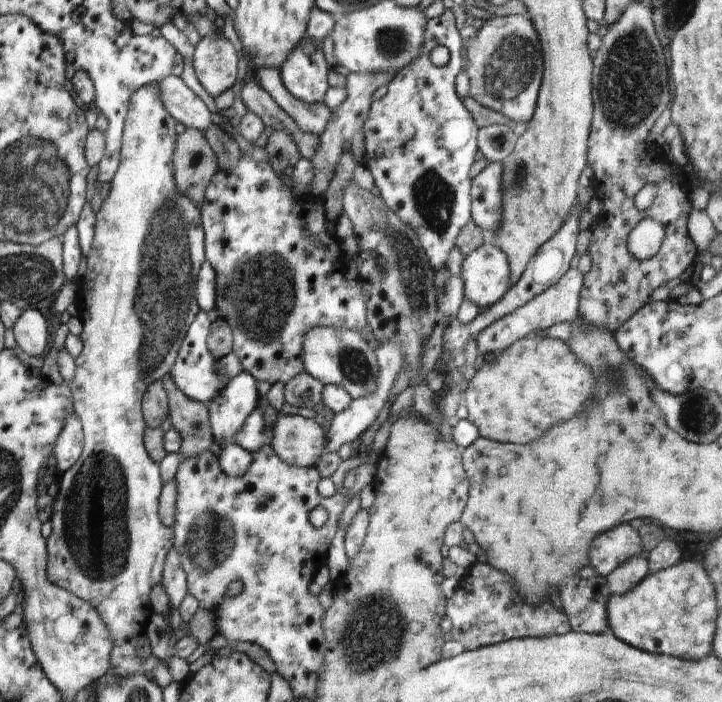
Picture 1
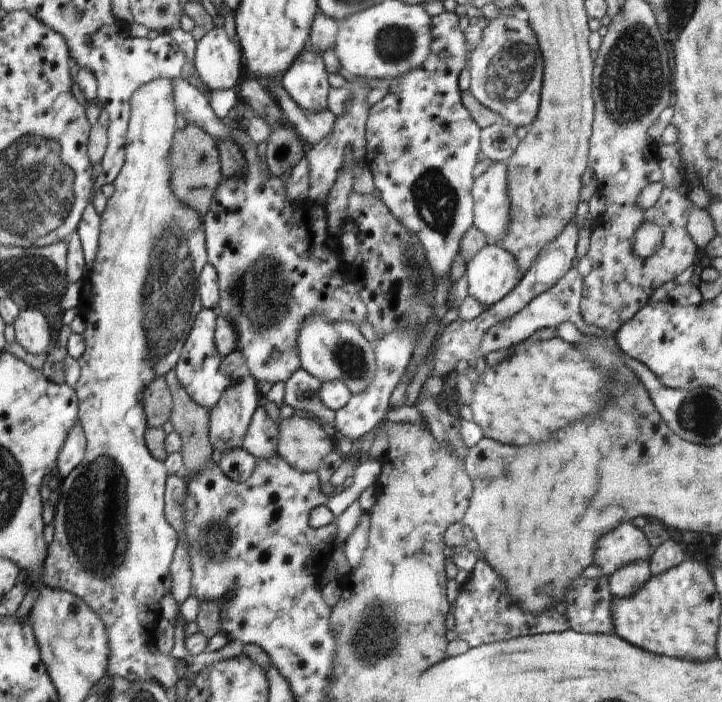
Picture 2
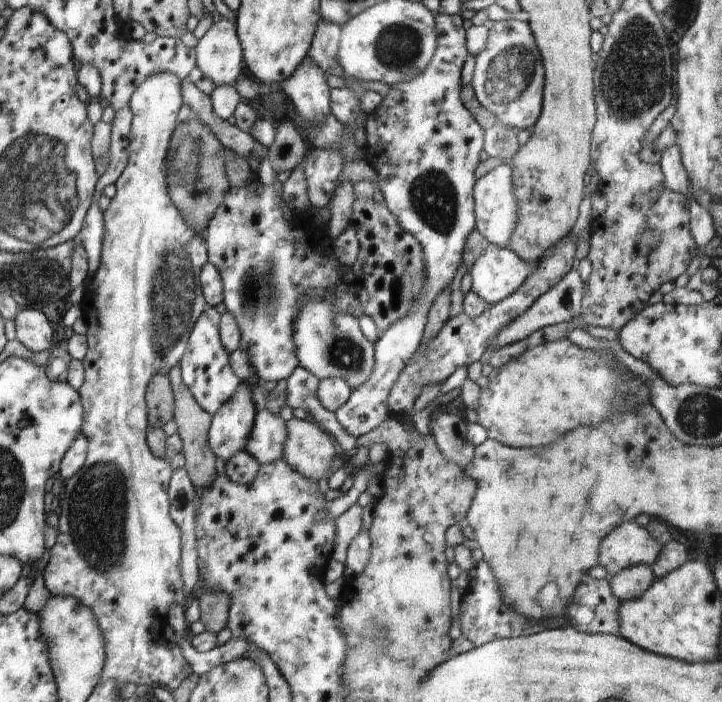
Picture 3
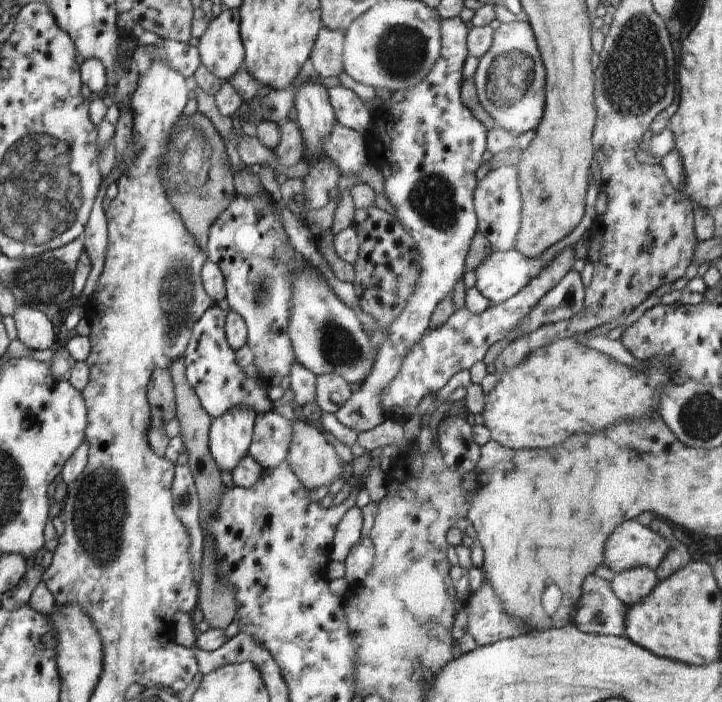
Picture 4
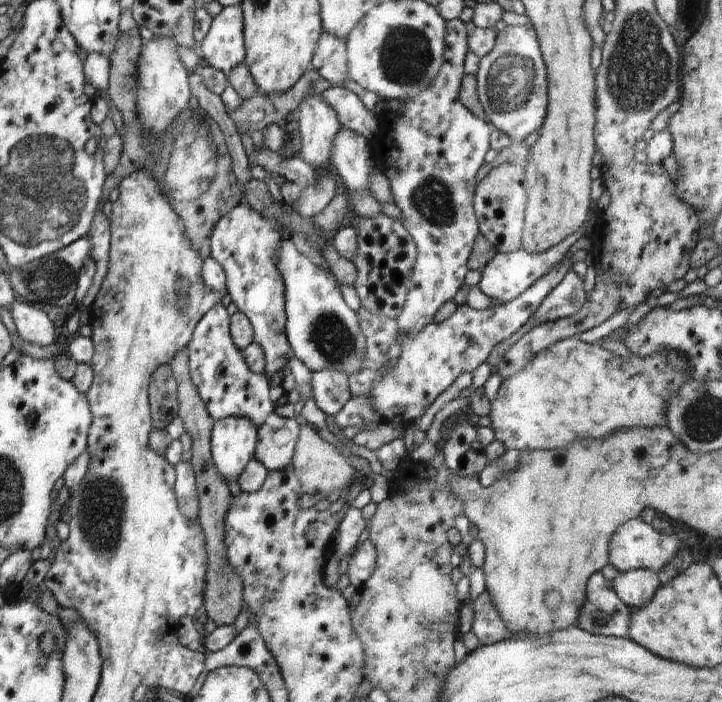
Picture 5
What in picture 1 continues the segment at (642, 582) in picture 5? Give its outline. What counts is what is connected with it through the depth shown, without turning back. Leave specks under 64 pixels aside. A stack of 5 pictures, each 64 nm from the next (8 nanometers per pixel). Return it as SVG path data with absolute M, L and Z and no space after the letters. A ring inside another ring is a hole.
M636 555L625 560L606 577L611 594L621 595L632 590L650 574L647 557Z

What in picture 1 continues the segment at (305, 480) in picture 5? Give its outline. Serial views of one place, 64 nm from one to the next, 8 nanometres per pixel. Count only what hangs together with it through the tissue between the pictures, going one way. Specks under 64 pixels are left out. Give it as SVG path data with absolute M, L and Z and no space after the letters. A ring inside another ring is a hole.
M278 412L270 446L289 465L308 468L324 454L326 430L314 419Z

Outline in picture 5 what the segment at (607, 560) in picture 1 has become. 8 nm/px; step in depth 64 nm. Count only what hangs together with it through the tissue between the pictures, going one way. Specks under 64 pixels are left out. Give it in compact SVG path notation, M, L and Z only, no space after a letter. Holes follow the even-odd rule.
M639 517L624 522L612 536L610 540L610 554L608 563L611 564L619 573L630 570L652 570L658 572L683 547L682 541L676 534L668 535L657 532L651 524L647 524Z

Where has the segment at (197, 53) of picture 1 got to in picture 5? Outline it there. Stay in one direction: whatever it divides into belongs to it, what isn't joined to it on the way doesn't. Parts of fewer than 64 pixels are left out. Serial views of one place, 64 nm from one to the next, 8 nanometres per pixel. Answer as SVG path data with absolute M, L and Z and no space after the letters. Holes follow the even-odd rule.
M241 4L222 8L222 12L213 19L200 50L210 67L225 75L245 60L244 12Z

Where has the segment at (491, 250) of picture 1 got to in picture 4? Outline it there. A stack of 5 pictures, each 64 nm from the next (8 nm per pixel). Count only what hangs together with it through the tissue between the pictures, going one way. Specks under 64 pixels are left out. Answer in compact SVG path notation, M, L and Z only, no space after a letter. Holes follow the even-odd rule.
M590 182L590 186L588 188L588 192L586 194L586 206L584 218L582 218L581 224L578 224L570 234L568 234L562 241L559 241L557 244L554 244L551 248L548 248L541 256L537 258L528 258L526 254L520 254L518 250L508 250L508 251L495 251L493 250L488 254L488 258L484 258L484 262L480 262L480 266L476 268L474 273L476 274L476 286L478 288L478 292L484 296L489 302L490 305L498 305L502 304L502 302L506 302L521 292L526 287L526 284L532 280L532 278L536 278L564 248L568 248L568 246L576 245L576 242L580 240L582 237L586 237L589 233L590 228L595 222L596 217L598 216L595 210L596 200L598 198L599 192L602 188L598 184L592 184Z

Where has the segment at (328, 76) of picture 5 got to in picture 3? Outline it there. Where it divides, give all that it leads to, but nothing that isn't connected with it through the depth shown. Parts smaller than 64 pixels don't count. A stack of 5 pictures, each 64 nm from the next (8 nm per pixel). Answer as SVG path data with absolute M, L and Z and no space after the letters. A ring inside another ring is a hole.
M320 19L320 24L318 24L312 44L310 44L308 57L312 60L312 64L316 64L326 75L338 63L340 35L341 26Z

